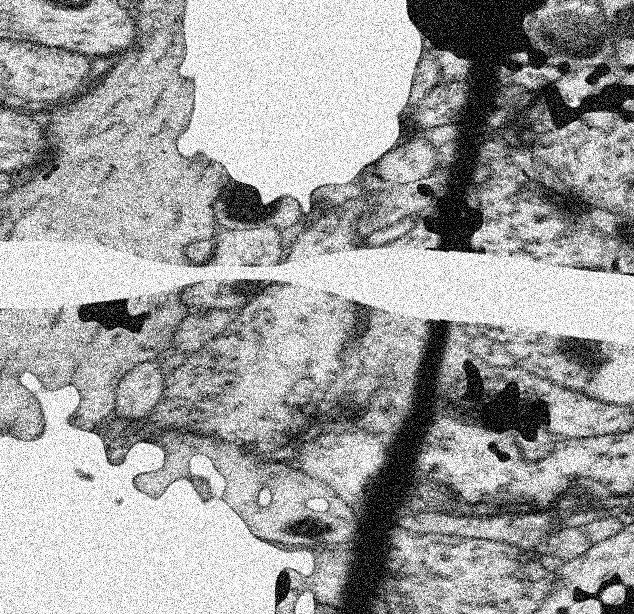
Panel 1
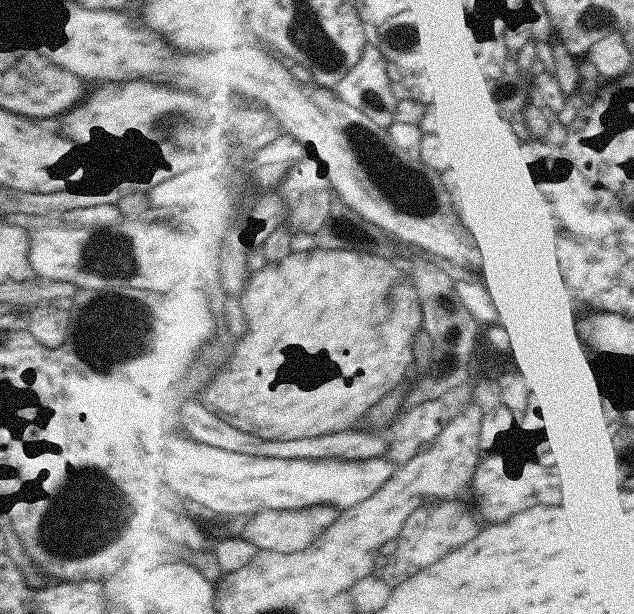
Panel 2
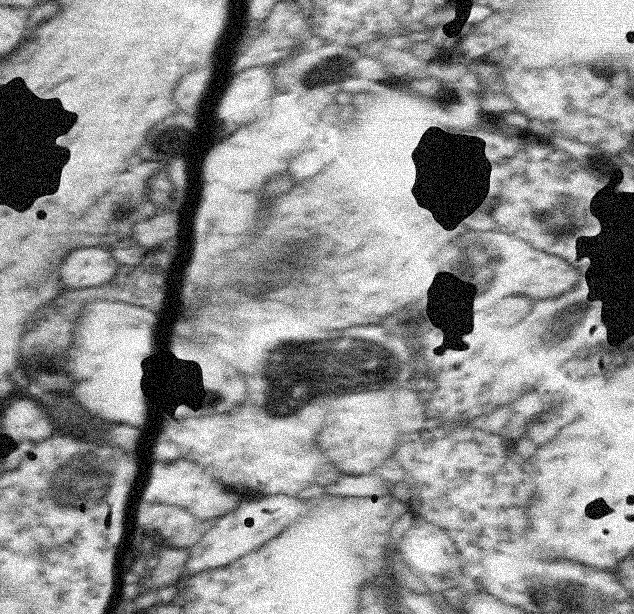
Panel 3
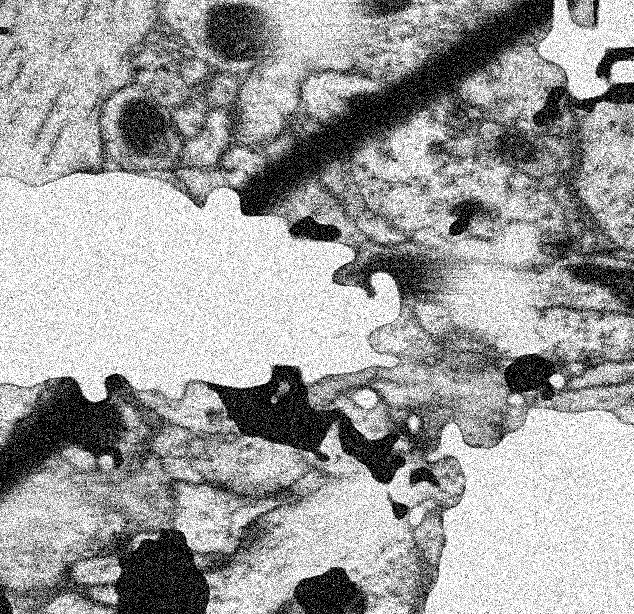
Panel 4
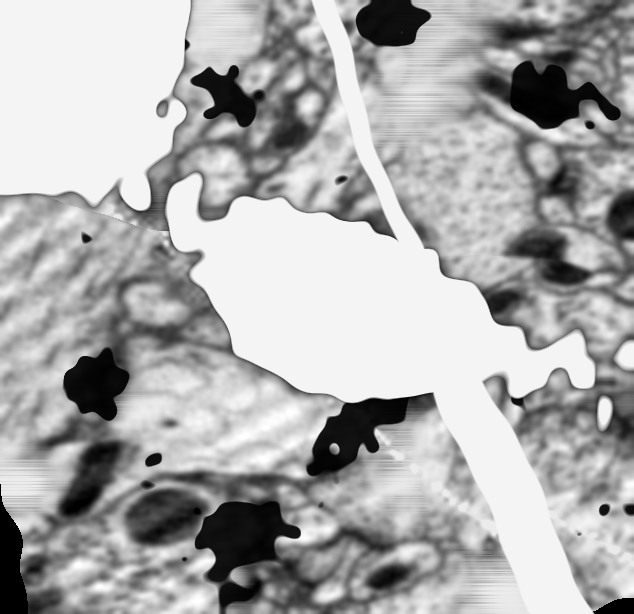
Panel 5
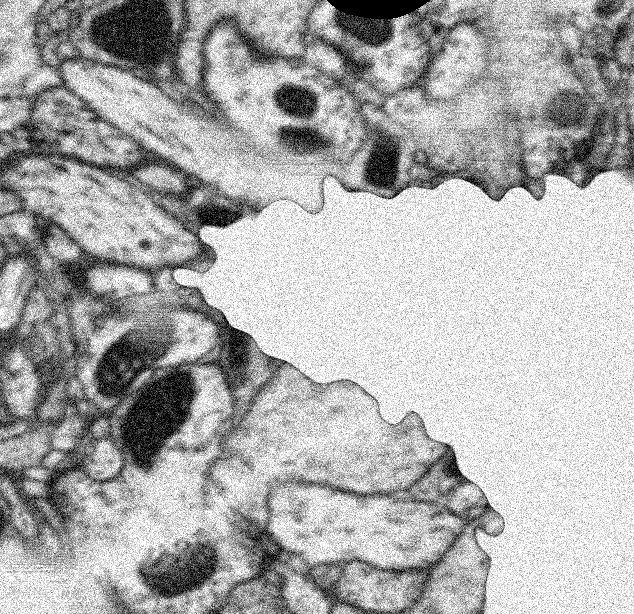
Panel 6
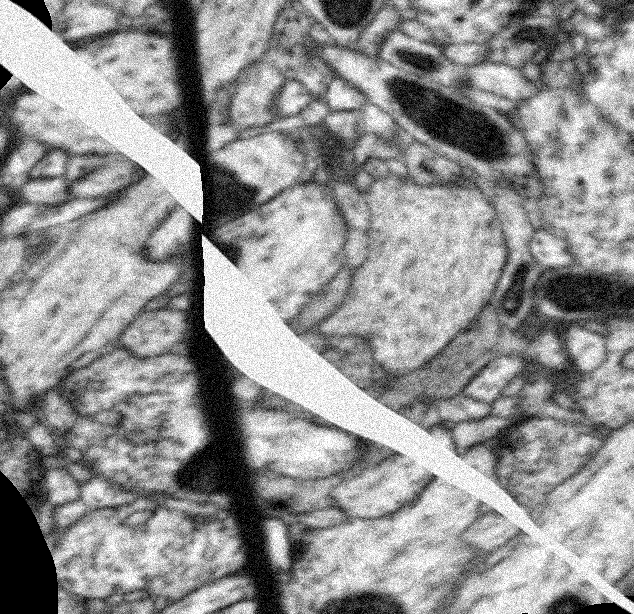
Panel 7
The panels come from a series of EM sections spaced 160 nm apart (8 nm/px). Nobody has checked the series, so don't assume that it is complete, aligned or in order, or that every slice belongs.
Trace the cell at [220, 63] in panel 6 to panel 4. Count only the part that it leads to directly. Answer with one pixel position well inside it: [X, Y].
[226, 9]

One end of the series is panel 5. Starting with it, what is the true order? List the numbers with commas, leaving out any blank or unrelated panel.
5, 3, 1, 4, 7, 2, 6

